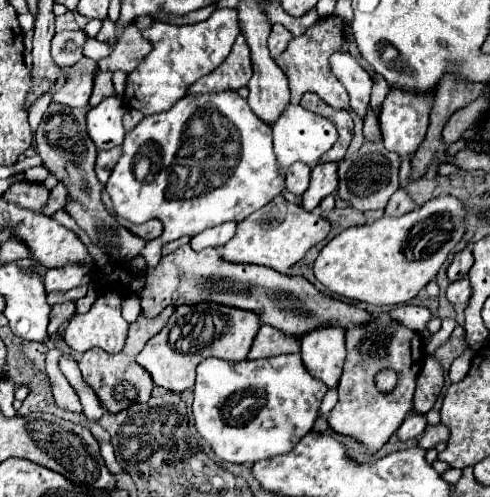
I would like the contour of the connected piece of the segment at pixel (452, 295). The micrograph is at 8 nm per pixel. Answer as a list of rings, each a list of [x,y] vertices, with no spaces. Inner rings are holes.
[[[469,279],[453,281],[447,289],[447,299],[457,305],[457,303],[469,303],[469,295],[473,295],[473,289],[469,287]]]

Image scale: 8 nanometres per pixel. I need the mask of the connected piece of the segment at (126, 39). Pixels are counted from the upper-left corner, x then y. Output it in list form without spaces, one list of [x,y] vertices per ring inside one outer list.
[[[129,25],[119,35],[119,39],[115,43],[115,51],[97,63],[99,71],[121,69],[125,73],[131,73],[141,63],[141,59],[145,55],[149,55],[151,49],[153,49],[153,45],[149,43],[149,39],[145,39],[141,35],[141,29],[135,25]]]

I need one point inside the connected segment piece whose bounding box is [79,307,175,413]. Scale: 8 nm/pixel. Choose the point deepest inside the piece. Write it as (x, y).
(118, 379)

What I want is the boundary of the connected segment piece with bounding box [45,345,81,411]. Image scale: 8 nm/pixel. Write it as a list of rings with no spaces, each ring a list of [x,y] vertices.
[[[49,347],[49,353],[47,353],[47,363],[45,363],[45,373],[53,385],[53,395],[55,395],[55,403],[59,407],[65,407],[69,411],[81,411],[81,403],[79,403],[79,397],[77,393],[73,391],[73,387],[69,385],[69,381],[65,379],[65,375],[61,373],[59,369],[59,359],[61,359],[61,353],[57,347]]]

